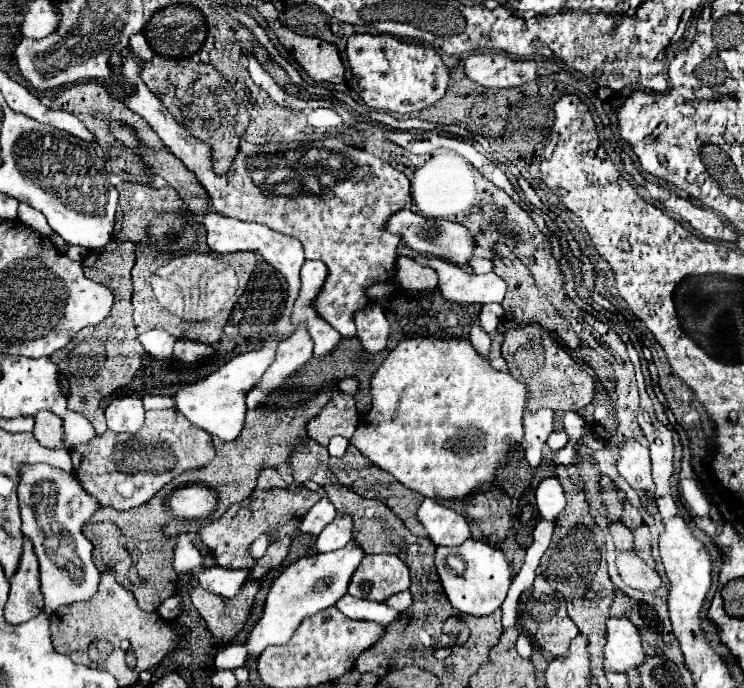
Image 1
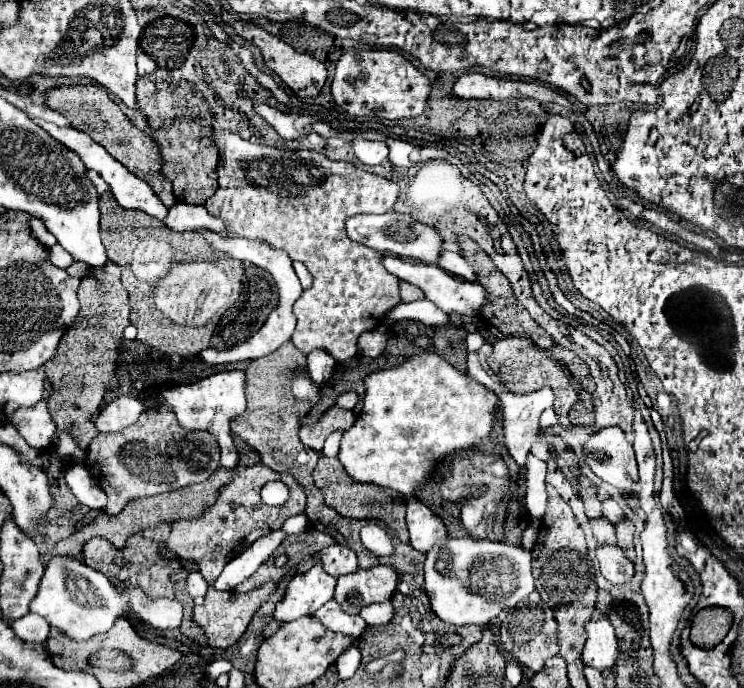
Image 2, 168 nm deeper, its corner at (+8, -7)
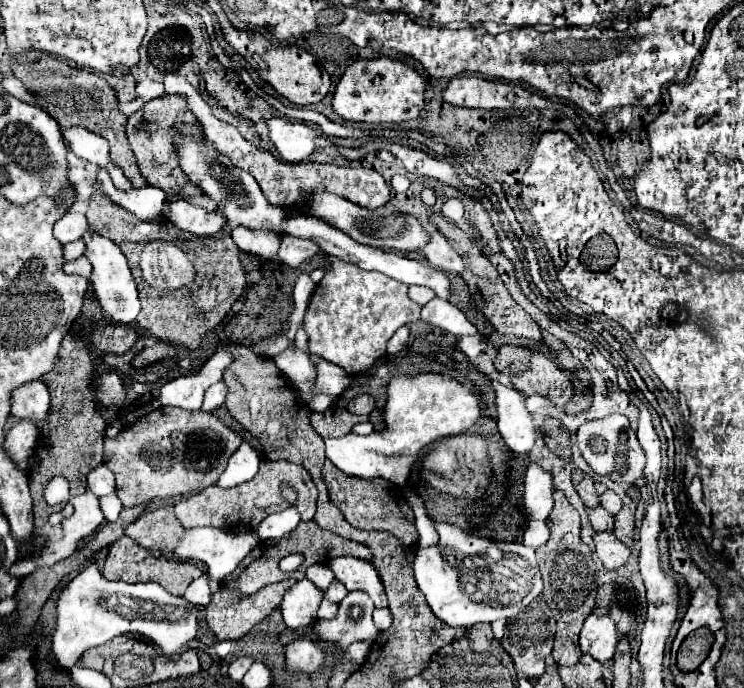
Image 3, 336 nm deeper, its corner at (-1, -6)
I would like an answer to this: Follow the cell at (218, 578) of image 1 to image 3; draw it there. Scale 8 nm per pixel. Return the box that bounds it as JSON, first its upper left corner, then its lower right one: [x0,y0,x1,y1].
[183,574,211,606]

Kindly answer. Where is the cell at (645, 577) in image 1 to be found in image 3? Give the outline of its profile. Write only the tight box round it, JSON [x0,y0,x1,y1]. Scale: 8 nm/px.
[593,532,631,570]

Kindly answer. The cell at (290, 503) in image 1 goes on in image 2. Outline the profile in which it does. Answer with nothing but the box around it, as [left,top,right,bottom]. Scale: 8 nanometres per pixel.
[166,463,306,585]

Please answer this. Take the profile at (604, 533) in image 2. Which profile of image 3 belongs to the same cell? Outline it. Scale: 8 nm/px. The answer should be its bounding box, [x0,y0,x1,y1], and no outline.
[589,506,615,532]

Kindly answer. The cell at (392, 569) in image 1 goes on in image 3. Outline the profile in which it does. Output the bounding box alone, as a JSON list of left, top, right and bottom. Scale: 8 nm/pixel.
[313,592,379,666]

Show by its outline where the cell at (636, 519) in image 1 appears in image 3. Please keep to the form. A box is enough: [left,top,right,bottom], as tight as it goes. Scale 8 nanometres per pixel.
[599,490,623,514]

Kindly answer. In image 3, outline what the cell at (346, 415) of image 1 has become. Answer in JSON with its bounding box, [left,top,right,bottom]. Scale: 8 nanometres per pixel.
[311,410,367,438]

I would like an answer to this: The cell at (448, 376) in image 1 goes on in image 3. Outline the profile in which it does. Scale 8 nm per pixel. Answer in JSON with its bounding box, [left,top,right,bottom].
[325,372,481,486]

